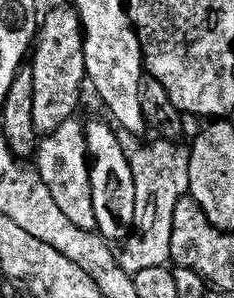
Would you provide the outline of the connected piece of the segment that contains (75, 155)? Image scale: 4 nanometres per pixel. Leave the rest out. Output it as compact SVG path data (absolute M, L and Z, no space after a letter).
M76 117L66 119L60 126L42 137L36 145L35 167L42 181L49 189L53 202L64 212L69 222L76 223L81 229L96 229L92 202L92 186L89 185L89 161L86 148L85 130L82 121Z

